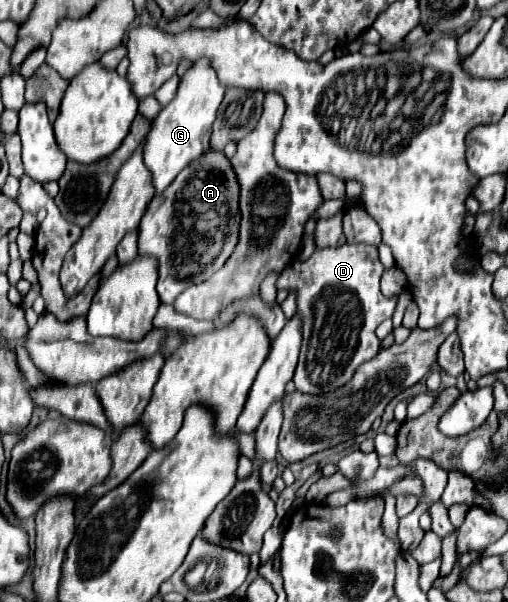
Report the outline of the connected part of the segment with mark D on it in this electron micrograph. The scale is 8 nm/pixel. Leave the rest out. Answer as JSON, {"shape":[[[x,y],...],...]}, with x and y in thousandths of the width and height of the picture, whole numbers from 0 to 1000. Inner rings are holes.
{"shape":[[[675,405],[659,412],[620,415],[620,422],[600,435],[573,435],[545,468],[545,478],[581,482],[585,485],[585,518],[596,525],[596,571],[589,588],[589,605],[577,625],[581,648],[593,654],[644,654],[671,641],[679,641],[703,608],[738,595],[746,585],[746,568],[738,558],[738,545],[774,525],[778,498],[758,495],[746,482],[746,465],[754,455],[754,442],[742,425],[742,409],[726,405]]]}

